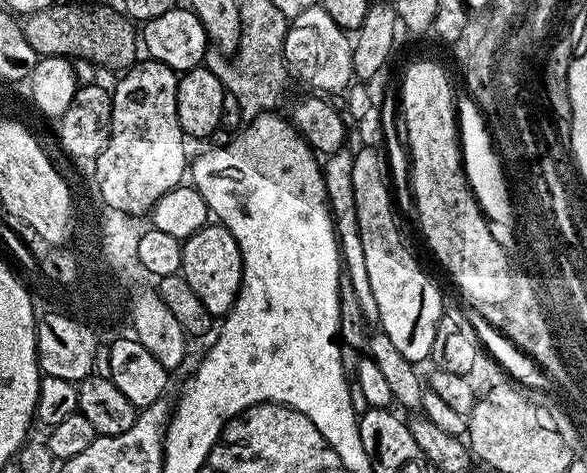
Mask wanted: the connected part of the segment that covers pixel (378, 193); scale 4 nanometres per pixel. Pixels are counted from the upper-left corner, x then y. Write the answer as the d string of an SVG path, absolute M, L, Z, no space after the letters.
M381 149L360 150L353 155L352 188L355 190L356 220L359 224L360 240L363 241L368 279L372 296L376 298L376 305L379 308L380 330L388 336L388 340L392 340L392 345L400 351L400 356L404 356L404 360L421 364L430 358L432 344L436 340L436 328L444 309L442 294L438 291L437 284L418 267L418 262L410 255L409 248L402 243L402 234L398 231L397 220L394 219L394 206L390 203L390 186L386 183L386 166L382 163Z

